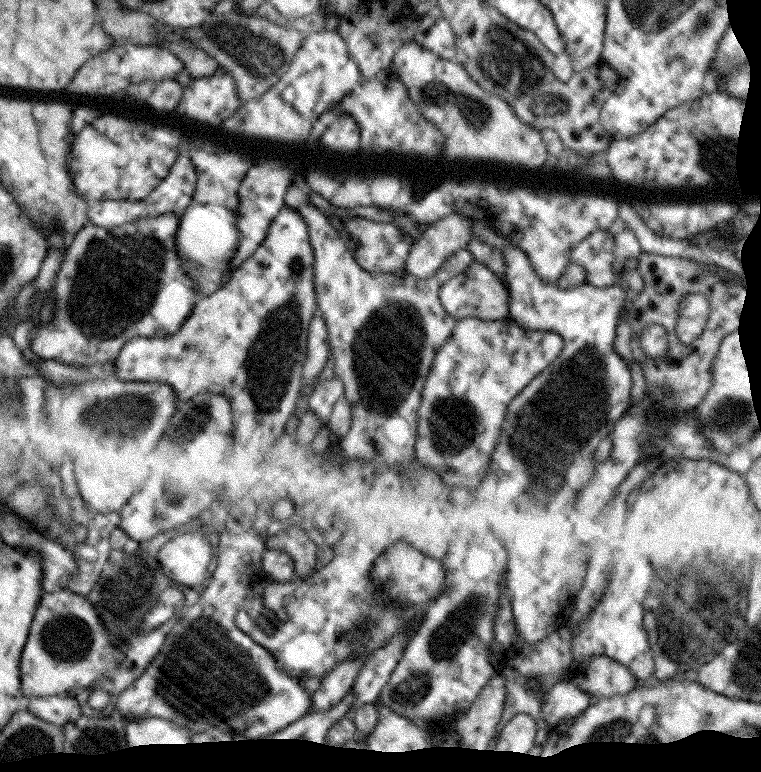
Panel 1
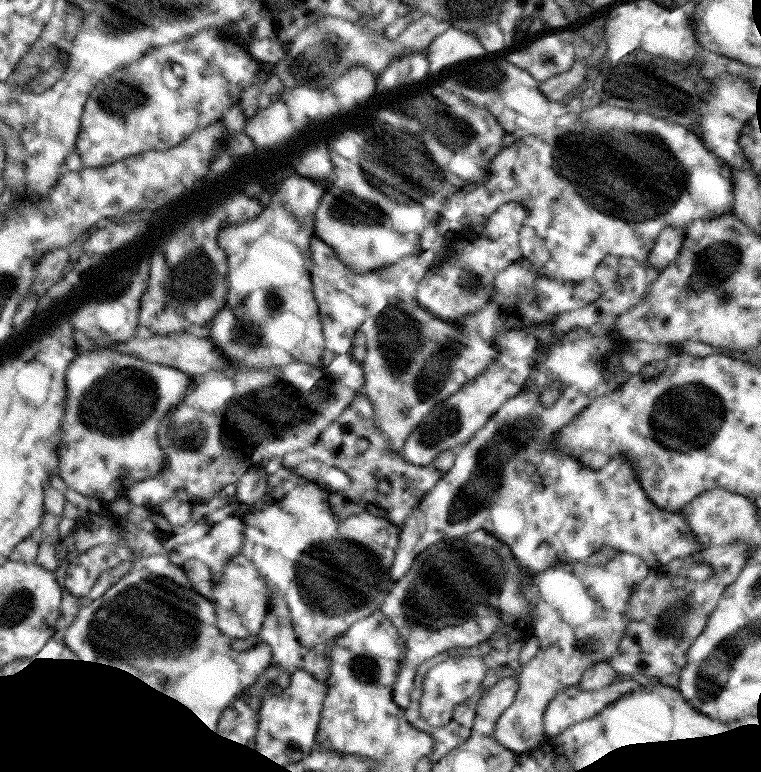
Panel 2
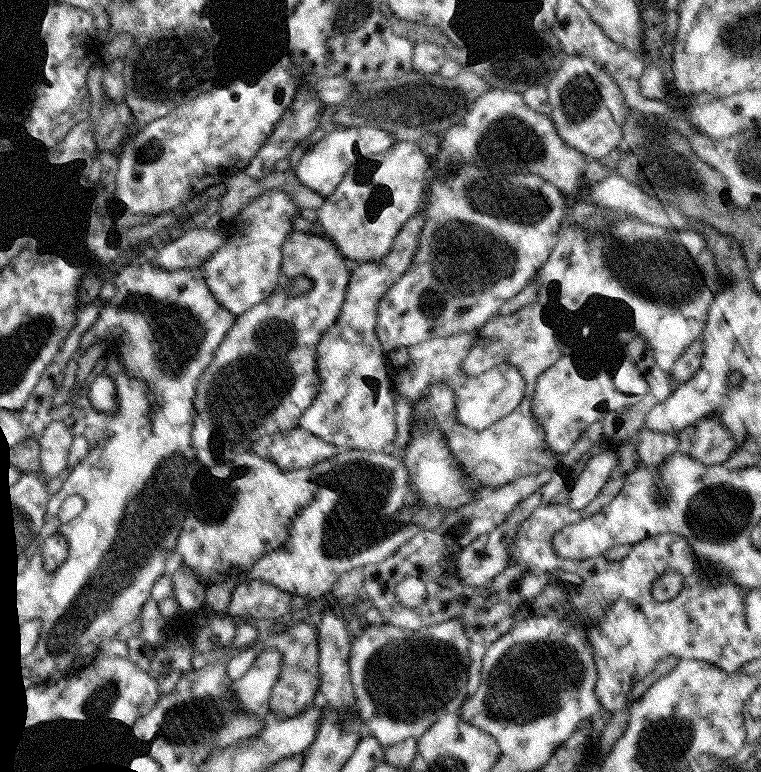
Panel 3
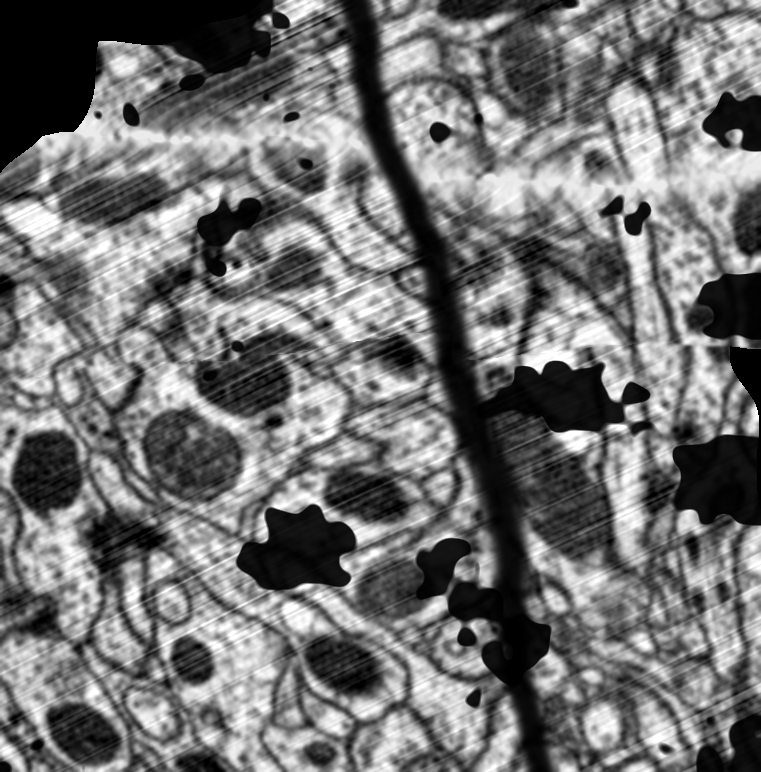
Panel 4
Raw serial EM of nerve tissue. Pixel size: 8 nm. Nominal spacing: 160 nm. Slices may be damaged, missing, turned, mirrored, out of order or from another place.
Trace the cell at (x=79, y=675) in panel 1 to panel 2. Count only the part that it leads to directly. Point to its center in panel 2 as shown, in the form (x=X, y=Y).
(x=8, y=614)

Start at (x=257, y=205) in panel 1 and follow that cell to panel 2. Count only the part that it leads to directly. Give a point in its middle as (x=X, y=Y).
(x=411, y=141)

